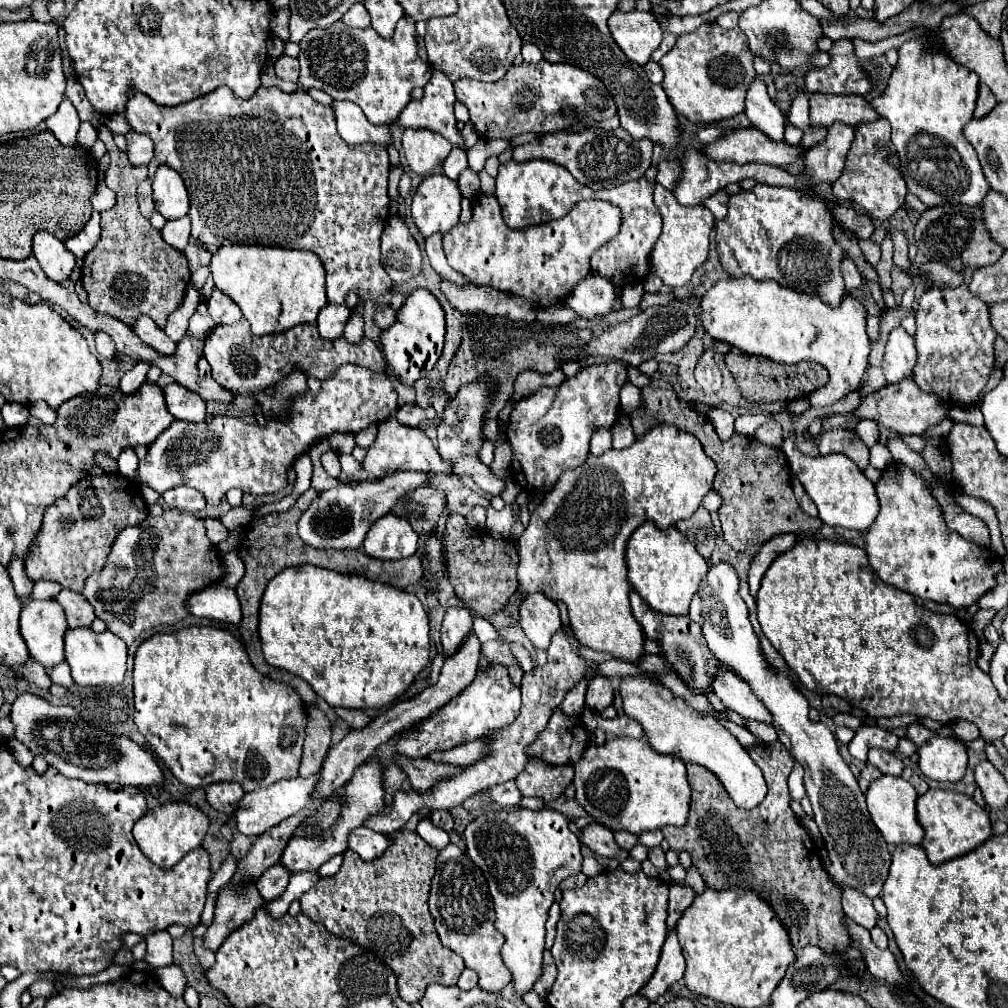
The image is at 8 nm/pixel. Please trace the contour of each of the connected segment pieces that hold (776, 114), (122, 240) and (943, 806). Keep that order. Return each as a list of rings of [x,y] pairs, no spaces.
[[[754,79],[748,87],[746,93],[746,109],[744,109],[748,121],[760,129],[764,135],[776,139],[776,141],[784,141],[784,115],[780,113],[780,109],[776,109],[776,105],[772,103],[768,91],[766,91],[766,83],[762,79]]]
[[[104,123],[98,127],[98,139],[106,143],[110,155],[106,183],[116,193],[116,205],[110,211],[100,213],[102,237],[82,263],[82,285],[88,293],[88,303],[92,309],[110,313],[126,325],[132,325],[140,313],[146,313],[160,329],[164,329],[168,315],[174,313],[184,299],[190,281],[188,261],[182,251],[160,241],[160,231],[154,229],[138,209],[136,185],[146,179],[148,169],[128,161],[126,153],[114,145],[112,133]]]
[[[928,789],[916,801],[916,817],[924,829],[924,839],[920,847],[926,851],[928,861],[934,865],[940,865],[944,861],[970,853],[972,849],[976,849],[976,845],[982,845],[982,841],[992,835],[990,831],[992,825],[990,825],[990,817],[986,809],[982,809],[968,795],[962,795],[956,791]]]

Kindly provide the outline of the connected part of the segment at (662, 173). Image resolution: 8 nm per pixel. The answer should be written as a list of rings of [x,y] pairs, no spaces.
[[[660,163],[656,181],[672,191],[678,181],[678,175],[680,175],[680,163]]]

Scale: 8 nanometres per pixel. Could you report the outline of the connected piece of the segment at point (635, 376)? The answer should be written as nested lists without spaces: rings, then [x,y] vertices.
[[[627,365],[626,369],[631,383],[636,385],[639,389],[642,389],[642,387],[645,387],[648,385],[648,383],[650,383],[650,378],[647,375],[641,373],[638,369],[630,365]]]

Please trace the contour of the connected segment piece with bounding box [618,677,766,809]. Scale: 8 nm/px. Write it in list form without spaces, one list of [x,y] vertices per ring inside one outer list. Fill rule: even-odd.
[[[620,677],[618,693],[624,701],[624,713],[644,727],[652,749],[656,749],[658,753],[676,755],[684,763],[702,765],[712,771],[724,785],[730,799],[740,809],[754,809],[762,803],[766,795],[766,781],[762,769],[720,721],[710,715],[698,713],[682,697],[674,695],[668,687],[654,681],[638,677]]]

